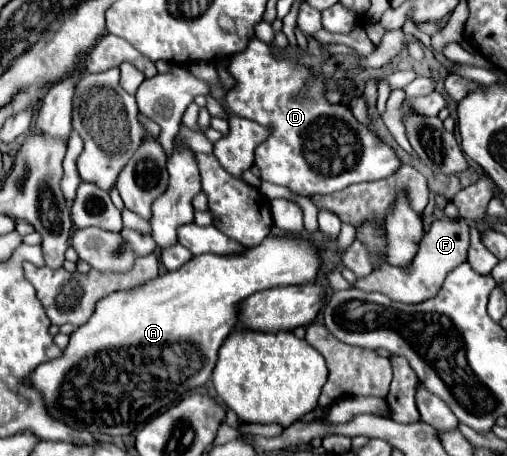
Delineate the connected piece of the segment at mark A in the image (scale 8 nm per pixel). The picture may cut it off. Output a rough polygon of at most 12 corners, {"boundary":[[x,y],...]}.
{"boundary":[[266,237],[100,299],[24,385],[130,435],[210,379],[256,291],[314,281]]}

